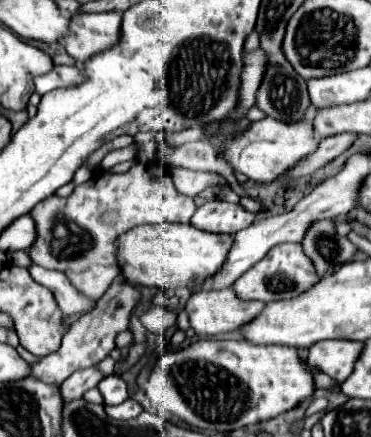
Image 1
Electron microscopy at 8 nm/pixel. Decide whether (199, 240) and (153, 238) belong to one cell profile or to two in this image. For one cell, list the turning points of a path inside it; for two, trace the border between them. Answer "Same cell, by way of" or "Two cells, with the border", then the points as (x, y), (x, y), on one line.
Same cell, by way of (193, 246)

